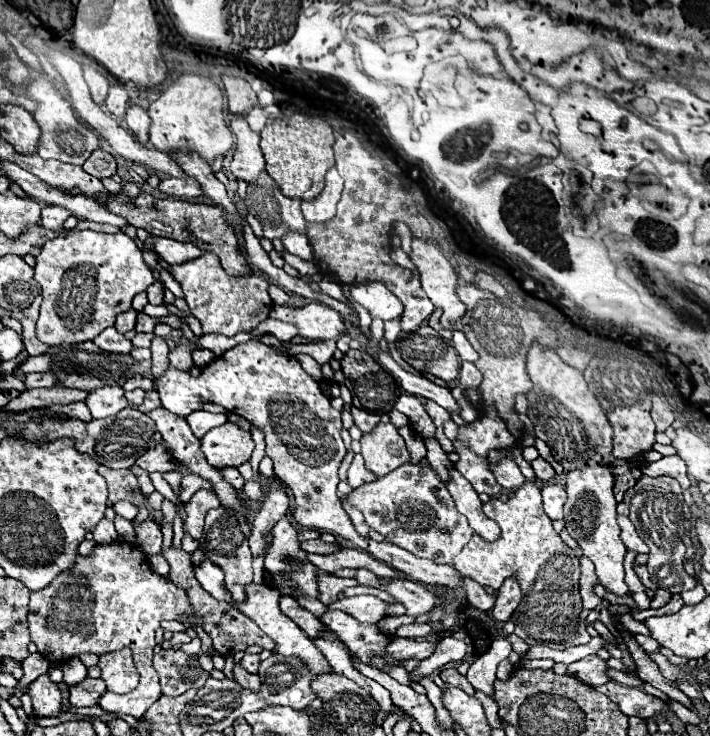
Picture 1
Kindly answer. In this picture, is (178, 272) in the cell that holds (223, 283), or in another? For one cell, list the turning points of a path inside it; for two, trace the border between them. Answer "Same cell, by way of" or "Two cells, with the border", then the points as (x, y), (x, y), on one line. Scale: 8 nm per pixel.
Same cell, by way of (222, 284)

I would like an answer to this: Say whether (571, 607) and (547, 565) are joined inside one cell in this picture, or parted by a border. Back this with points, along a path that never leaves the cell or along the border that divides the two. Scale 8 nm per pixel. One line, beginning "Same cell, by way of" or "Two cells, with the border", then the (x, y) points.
Same cell, by way of (564, 583)

